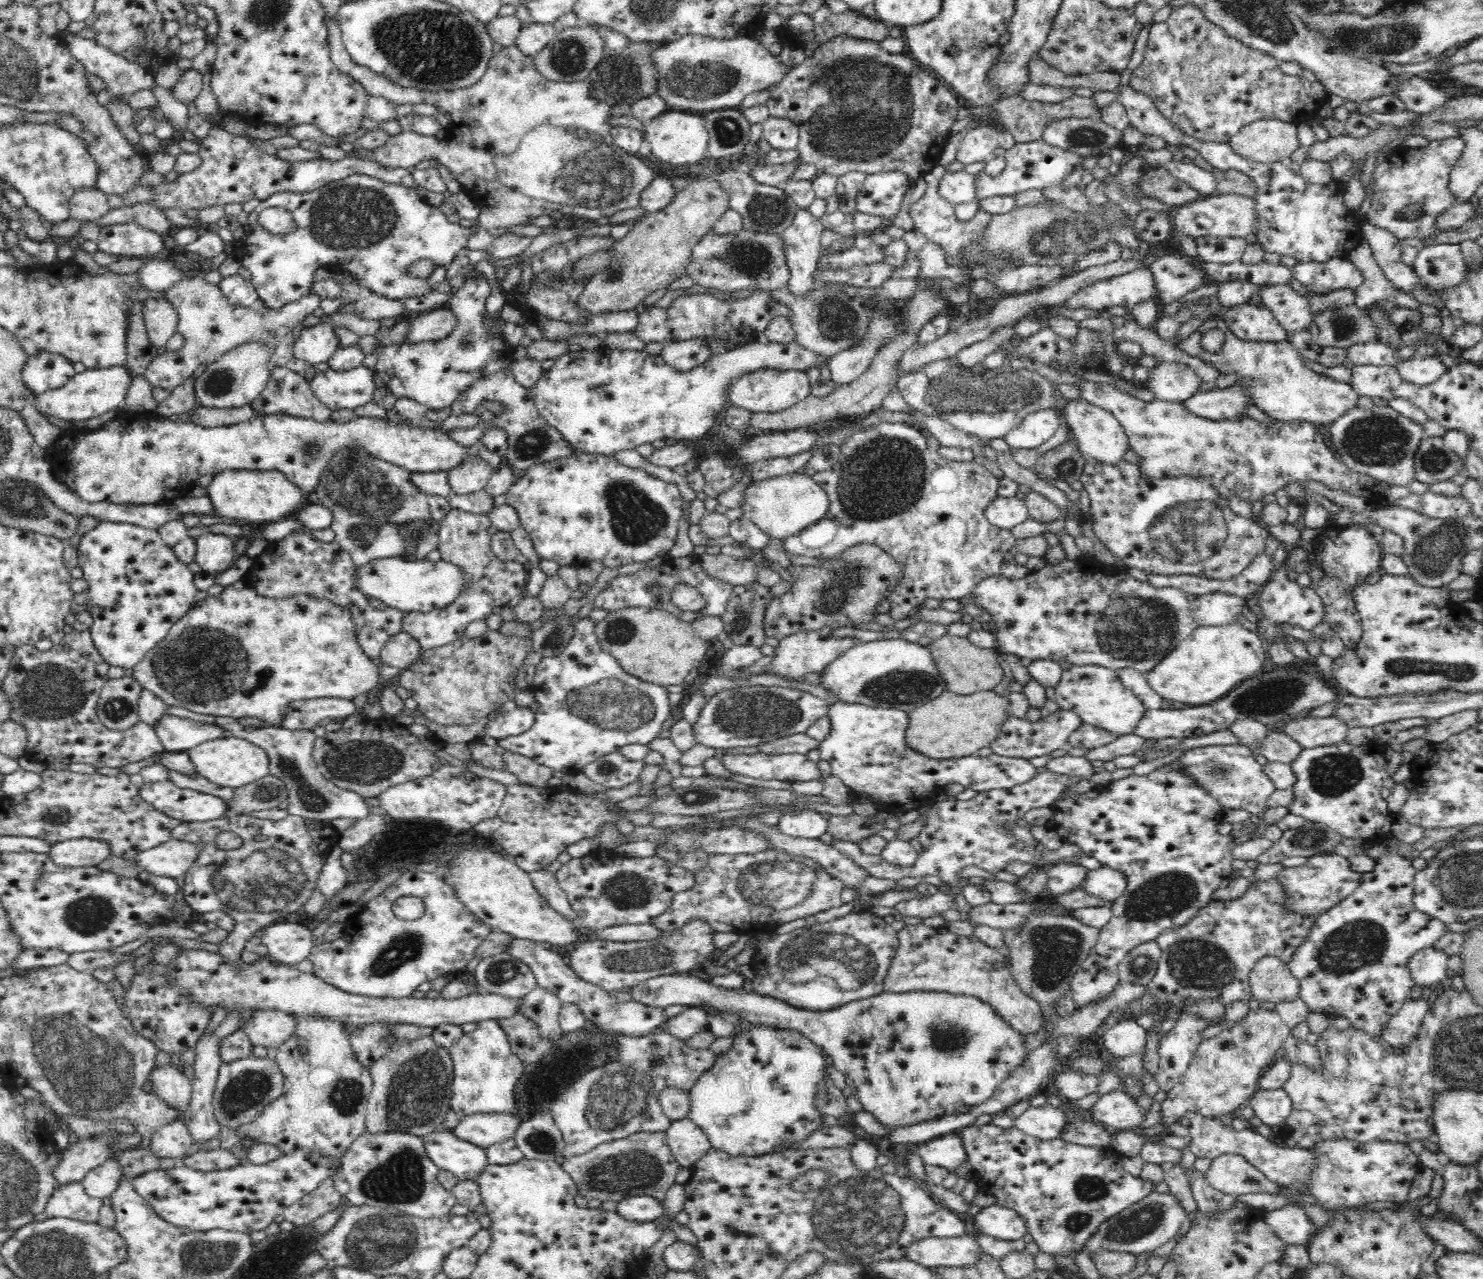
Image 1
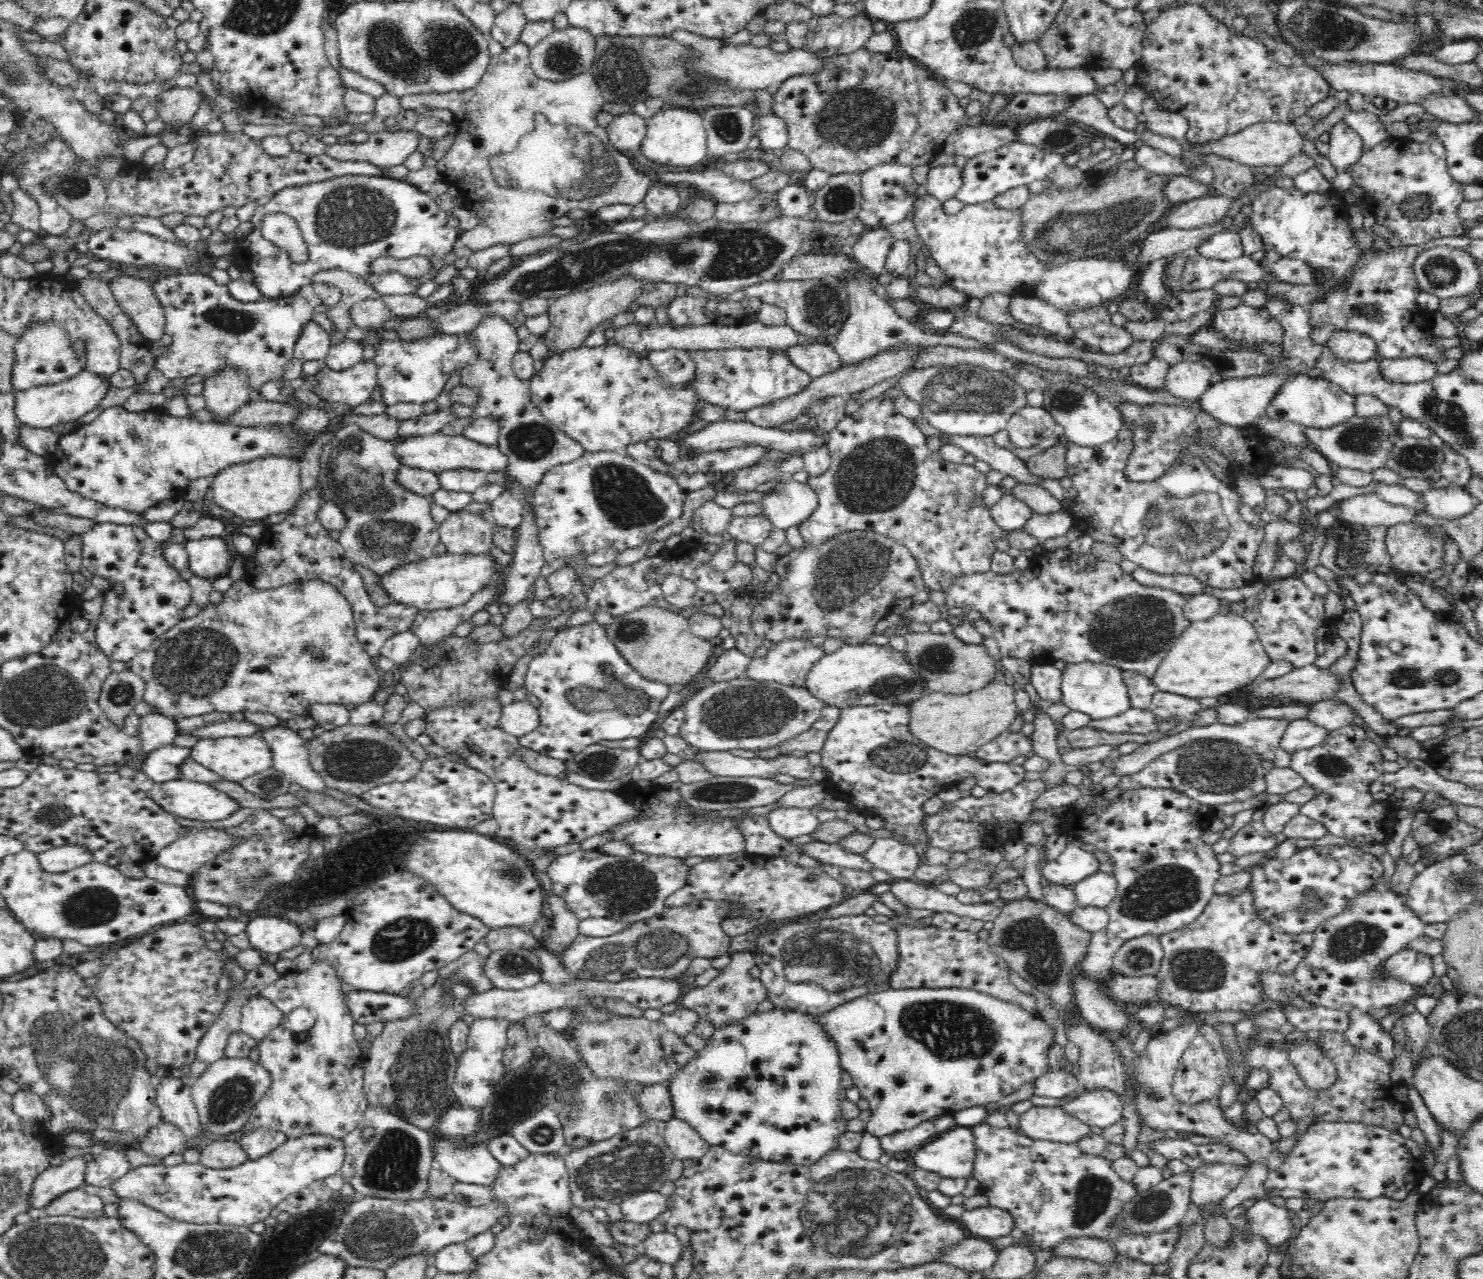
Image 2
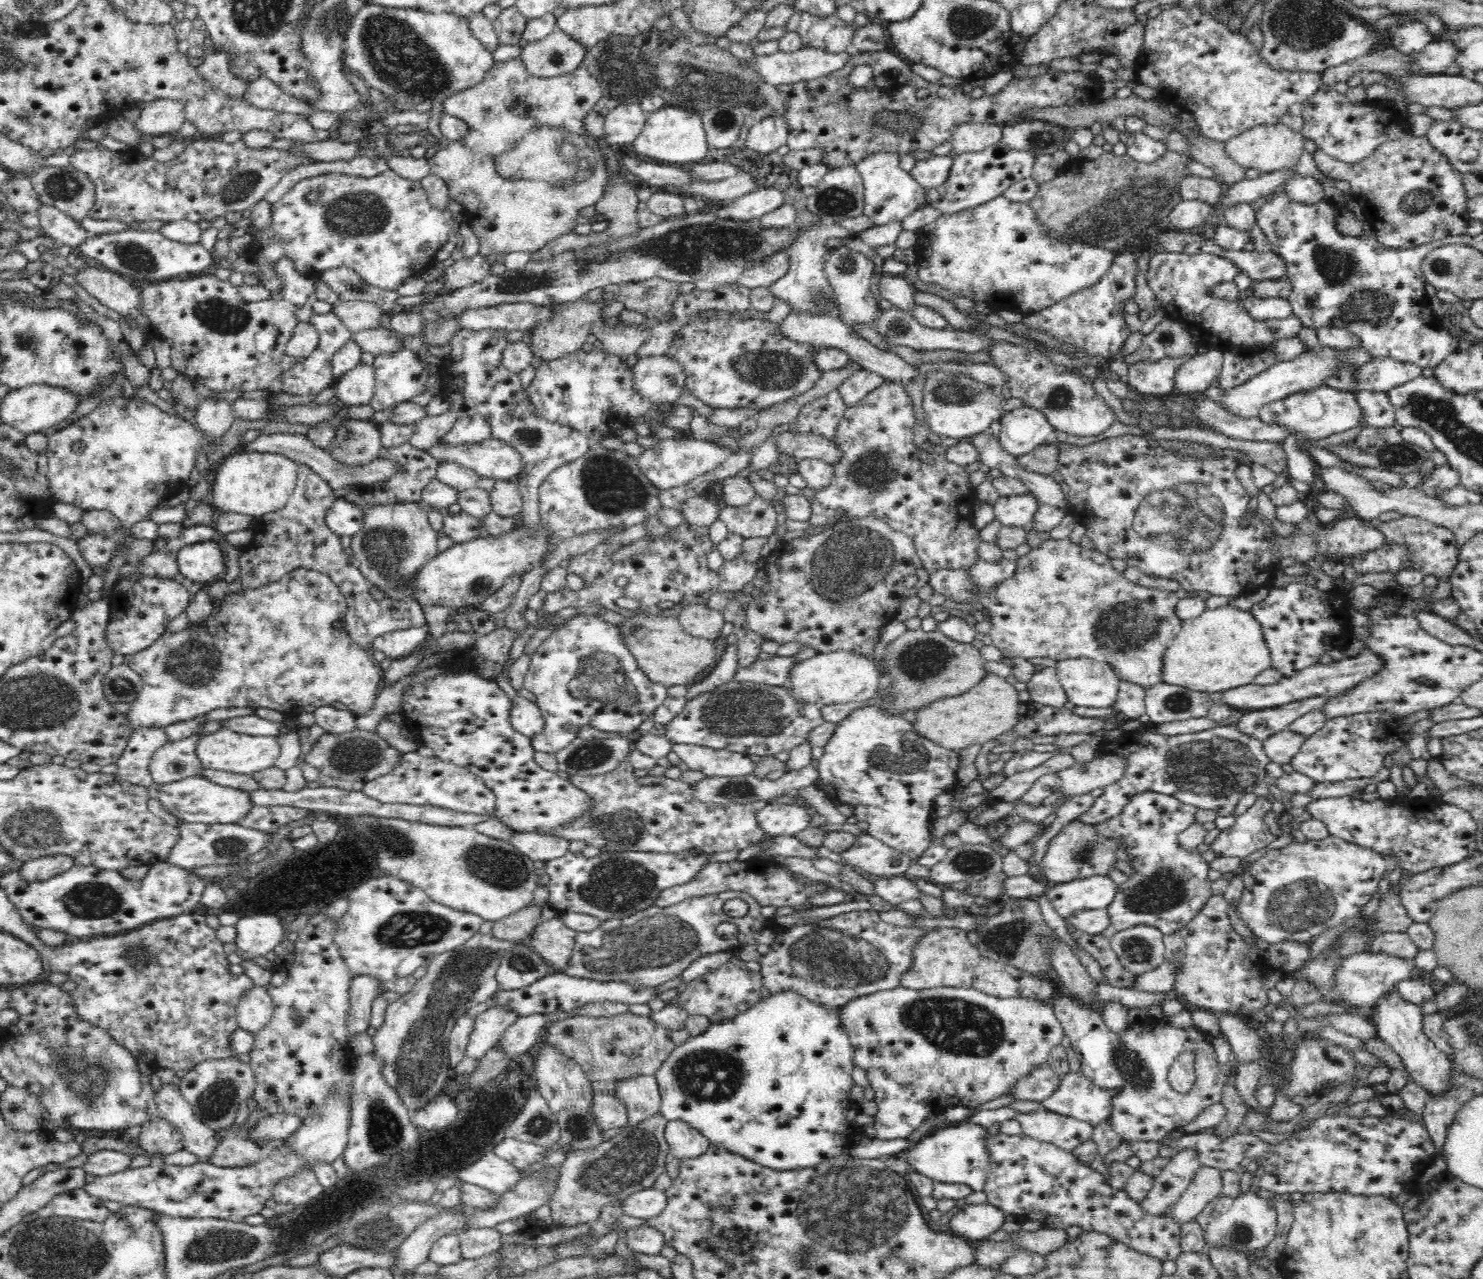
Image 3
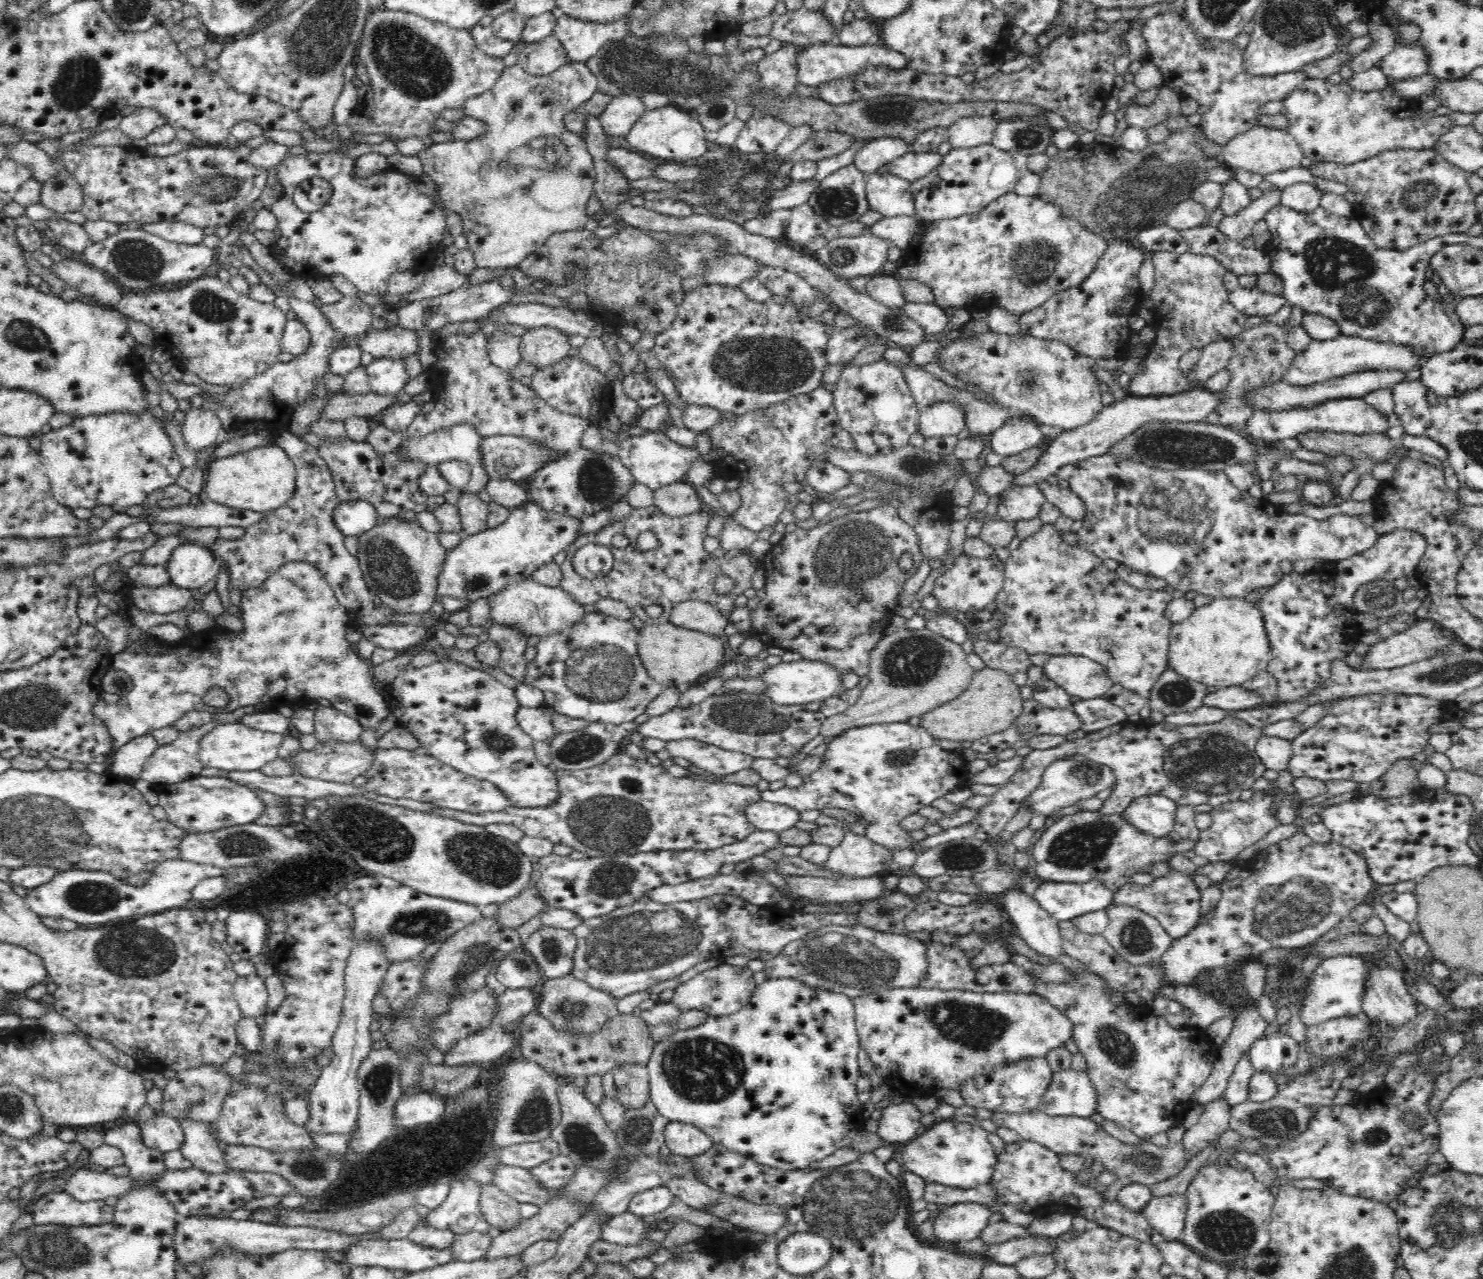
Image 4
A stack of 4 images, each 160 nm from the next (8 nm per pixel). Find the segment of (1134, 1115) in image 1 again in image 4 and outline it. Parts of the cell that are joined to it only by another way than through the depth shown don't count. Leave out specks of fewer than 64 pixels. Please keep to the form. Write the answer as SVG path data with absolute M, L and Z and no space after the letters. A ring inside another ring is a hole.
M1073 1069L1053 1072L1037 1109L1050 1116L1090 1117L1097 1104L1087 1072Z

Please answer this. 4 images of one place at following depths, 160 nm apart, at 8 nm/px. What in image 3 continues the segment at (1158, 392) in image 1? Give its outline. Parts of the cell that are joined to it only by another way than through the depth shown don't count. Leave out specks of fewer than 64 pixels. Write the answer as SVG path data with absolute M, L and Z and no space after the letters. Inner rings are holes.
M1218 347L1203 348L1201 352L1184 362L1176 372L1175 393L1204 394L1212 386L1212 382L1220 376L1223 362L1224 350Z

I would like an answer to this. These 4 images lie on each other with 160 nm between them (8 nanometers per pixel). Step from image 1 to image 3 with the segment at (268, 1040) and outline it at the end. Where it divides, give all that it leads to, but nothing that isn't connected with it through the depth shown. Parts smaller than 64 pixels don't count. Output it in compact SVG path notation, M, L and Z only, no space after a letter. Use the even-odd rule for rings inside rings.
M252 986L246 990L237 1005L237 1023L244 1030L257 1033L268 1024L274 1004L266 987Z

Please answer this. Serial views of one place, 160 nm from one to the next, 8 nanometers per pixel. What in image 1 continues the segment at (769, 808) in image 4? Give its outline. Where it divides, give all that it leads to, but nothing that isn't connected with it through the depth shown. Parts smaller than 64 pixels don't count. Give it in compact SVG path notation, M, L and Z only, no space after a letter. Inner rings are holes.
M813 810L786 811L780 816L777 827L794 838L818 839L826 832L827 820L822 813Z

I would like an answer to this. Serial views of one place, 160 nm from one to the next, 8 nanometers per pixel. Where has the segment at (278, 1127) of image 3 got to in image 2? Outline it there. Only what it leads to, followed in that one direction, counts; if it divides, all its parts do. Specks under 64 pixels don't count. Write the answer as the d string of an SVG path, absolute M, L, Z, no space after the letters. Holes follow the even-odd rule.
M261 1126L244 1133L239 1143L247 1151L250 1159L257 1159L280 1146L286 1139L286 1132Z

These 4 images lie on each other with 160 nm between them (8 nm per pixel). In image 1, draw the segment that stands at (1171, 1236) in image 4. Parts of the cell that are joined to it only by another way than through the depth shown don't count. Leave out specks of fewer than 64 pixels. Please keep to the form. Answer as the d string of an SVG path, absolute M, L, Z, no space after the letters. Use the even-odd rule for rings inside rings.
M1221 1154L1213 1158L1204 1176L1210 1188L1234 1198L1249 1193L1274 1195L1280 1192L1278 1184L1270 1182L1260 1170L1236 1154Z

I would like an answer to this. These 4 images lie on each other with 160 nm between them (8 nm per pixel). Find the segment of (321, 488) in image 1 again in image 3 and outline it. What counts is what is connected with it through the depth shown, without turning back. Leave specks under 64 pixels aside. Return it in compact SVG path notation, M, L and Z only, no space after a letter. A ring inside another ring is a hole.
M351 418L350 420L345 420L336 428L335 434L337 444L335 445L335 450L330 451L330 454L339 462L349 466L364 466L364 464L368 464L372 460L378 460L378 452L382 448L382 443L380 443L380 431L376 422L372 422L369 419ZM420 504L364 507L367 514L364 528L358 534L351 537L350 554L355 557L354 562L358 565L364 578L370 586L376 586L376 590L384 591L384 596L393 601L418 601L416 597L416 582L424 564L428 564L432 558L438 556L436 540L440 532L434 530L428 521L428 513L420 507Z

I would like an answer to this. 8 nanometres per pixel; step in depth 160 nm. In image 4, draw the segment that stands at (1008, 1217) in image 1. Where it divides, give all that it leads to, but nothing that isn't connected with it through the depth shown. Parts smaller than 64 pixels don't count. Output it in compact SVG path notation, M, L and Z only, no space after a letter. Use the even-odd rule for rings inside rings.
M960 1203L953 1206L946 1206L932 1218L932 1234L942 1242L962 1242L977 1238L978 1233L989 1223L992 1212L977 1203Z

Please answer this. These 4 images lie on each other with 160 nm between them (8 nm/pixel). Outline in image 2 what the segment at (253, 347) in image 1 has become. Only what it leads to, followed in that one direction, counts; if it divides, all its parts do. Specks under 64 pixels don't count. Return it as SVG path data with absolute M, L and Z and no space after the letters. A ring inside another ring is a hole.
M224 368L222 372L214 374L210 378L204 379L202 395L205 398L206 409L211 416L215 418L216 422L229 423L228 418L234 416L242 406L248 404L252 400L255 393L247 387L247 380L245 380L245 373L239 370L230 370Z

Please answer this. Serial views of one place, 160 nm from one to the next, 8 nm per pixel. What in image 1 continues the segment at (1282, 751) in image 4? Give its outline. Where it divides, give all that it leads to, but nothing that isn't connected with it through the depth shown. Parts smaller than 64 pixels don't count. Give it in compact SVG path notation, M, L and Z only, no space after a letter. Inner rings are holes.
M1336 717L1304 718L1292 720L1283 726L1283 731L1300 748L1328 746L1344 740L1347 733L1346 723Z

